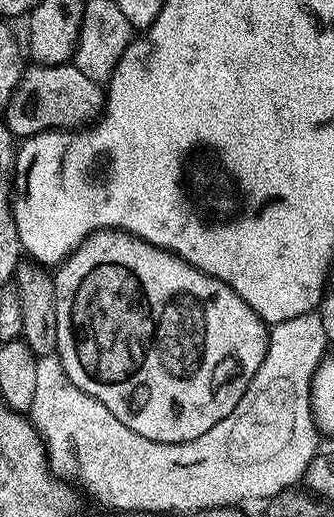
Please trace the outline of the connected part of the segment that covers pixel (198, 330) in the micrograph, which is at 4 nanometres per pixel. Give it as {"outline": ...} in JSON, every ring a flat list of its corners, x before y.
{"outline":[[95,231,68,258,62,260,53,277,56,289,56,354,64,365,67,377,82,391,100,400,117,419,128,425,128,429,140,433,142,437,161,443,179,443,204,437,212,425,224,421,224,417,236,409,240,397,244,397,252,377,256,377,266,356,266,346,270,343,268,324,227,283,194,267,173,251,166,251,146,239,137,239,127,231]]}

